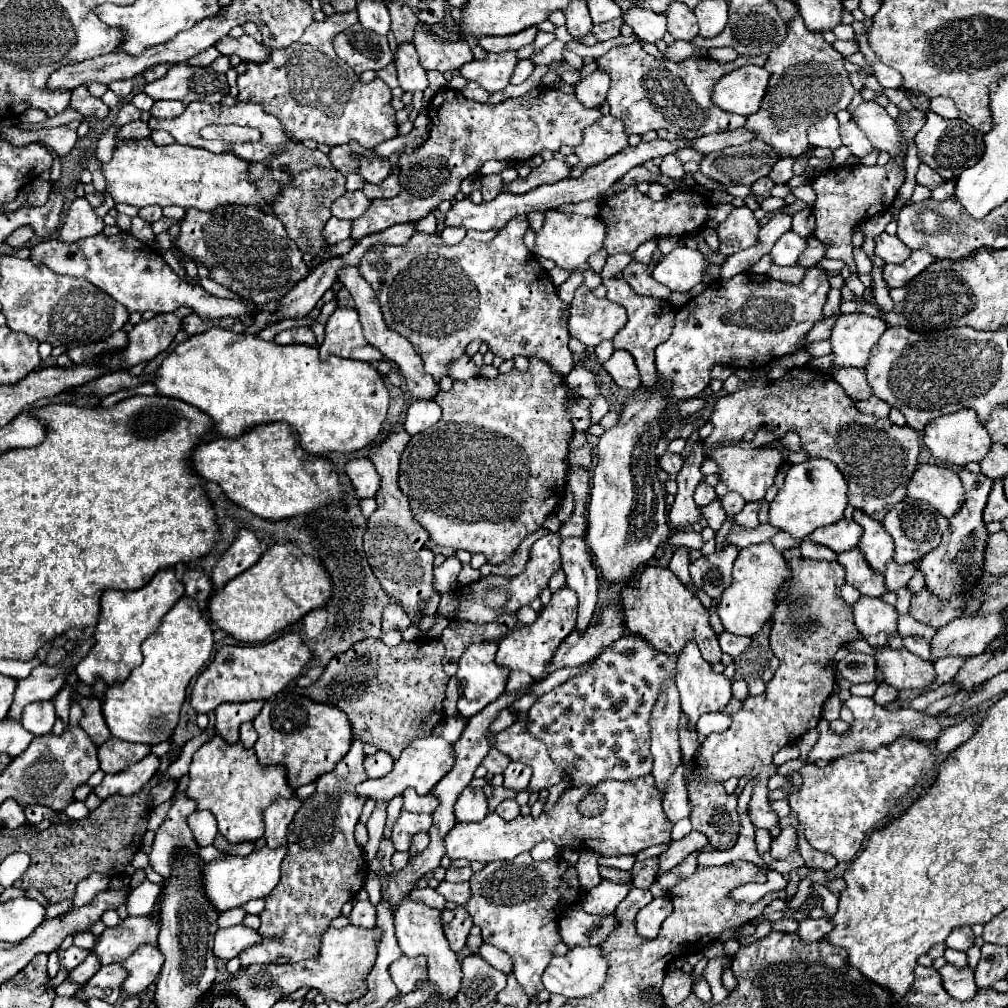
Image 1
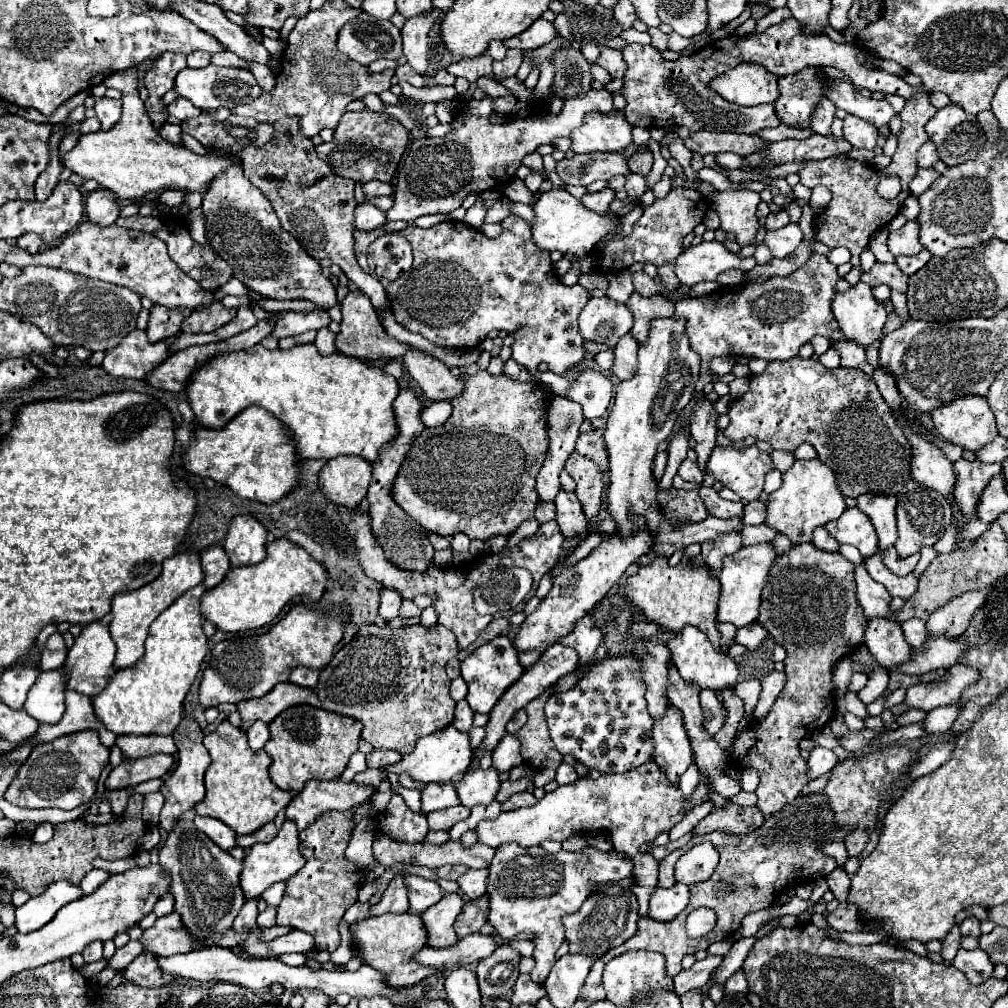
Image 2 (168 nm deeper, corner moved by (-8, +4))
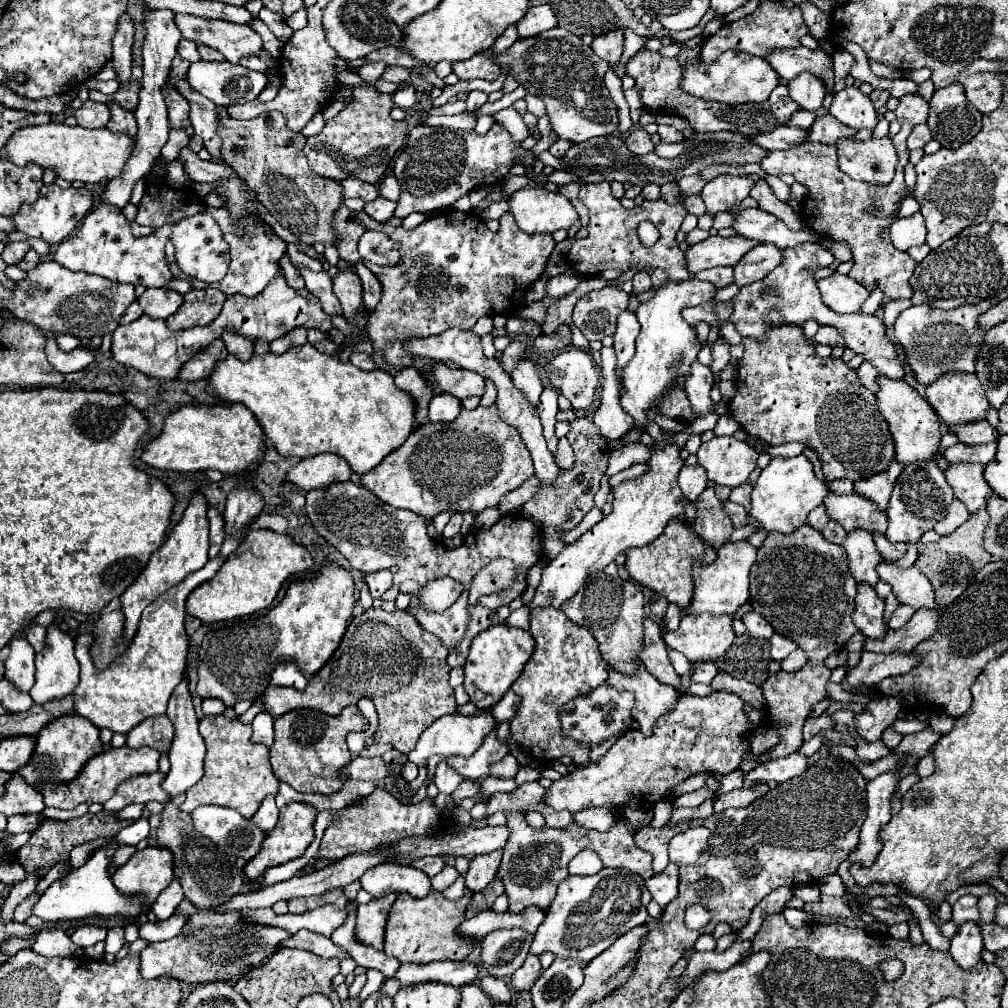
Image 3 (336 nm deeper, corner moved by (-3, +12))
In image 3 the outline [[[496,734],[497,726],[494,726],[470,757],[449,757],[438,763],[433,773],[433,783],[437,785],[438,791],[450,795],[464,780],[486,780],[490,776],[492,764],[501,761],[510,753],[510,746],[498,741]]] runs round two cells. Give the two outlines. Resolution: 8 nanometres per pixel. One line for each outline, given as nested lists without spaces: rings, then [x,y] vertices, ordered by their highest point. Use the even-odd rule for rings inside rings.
[[[494,726],[485,736],[481,746],[470,757],[449,757],[446,760],[450,769],[456,770],[463,780],[478,781],[486,780],[490,776],[492,764],[501,761],[510,753],[510,746],[504,745],[497,739],[497,726]]]
[[[446,760],[441,761],[438,764],[436,771],[433,773],[433,783],[437,785],[439,792],[450,795],[450,793],[453,793],[453,791],[458,789],[458,785],[464,781],[463,777],[458,775],[456,770],[450,769]]]

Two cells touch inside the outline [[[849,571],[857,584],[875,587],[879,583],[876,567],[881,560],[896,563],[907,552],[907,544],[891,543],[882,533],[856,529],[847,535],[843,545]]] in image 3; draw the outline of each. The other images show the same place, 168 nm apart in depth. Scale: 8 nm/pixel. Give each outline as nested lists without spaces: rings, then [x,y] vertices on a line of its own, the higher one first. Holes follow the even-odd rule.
[[[864,529],[851,531],[842,547],[845,548],[849,571],[854,581],[875,587],[880,580],[876,567],[882,557],[873,541],[873,534]]]
[[[882,533],[873,534],[873,541],[877,547],[879,556],[882,557],[882,560],[885,562],[896,563],[896,561],[902,559],[908,549],[905,543],[889,542]]]

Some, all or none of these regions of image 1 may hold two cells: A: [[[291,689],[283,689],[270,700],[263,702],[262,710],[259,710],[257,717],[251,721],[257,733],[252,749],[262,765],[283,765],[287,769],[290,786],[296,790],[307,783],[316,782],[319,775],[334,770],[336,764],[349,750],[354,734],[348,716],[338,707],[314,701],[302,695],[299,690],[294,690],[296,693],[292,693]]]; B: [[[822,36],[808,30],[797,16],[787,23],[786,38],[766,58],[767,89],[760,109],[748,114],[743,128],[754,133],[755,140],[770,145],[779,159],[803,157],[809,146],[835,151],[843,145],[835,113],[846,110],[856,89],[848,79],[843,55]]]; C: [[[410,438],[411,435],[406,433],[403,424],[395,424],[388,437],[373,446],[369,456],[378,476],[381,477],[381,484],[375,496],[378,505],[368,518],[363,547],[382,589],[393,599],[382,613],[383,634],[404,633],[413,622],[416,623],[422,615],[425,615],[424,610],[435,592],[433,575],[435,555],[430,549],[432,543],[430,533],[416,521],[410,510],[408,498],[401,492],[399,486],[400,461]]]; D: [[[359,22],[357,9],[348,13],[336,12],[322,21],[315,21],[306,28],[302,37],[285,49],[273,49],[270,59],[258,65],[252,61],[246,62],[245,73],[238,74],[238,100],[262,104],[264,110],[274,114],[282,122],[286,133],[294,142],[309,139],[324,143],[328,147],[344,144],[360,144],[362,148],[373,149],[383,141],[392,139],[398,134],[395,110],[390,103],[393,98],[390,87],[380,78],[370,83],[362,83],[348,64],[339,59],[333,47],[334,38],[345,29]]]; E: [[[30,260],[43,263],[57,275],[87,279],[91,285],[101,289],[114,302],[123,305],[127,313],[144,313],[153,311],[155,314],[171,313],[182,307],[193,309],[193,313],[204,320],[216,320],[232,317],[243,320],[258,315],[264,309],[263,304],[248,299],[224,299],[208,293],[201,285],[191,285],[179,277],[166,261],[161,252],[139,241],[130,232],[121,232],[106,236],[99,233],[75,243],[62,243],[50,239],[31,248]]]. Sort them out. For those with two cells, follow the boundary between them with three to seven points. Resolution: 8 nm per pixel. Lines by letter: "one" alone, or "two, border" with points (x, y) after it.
A: one
B: two, border (834, 114), (831, 113), (825, 116), (808, 129), (809, 145)
C: two, border (393, 602), (397, 602), (413, 621)
D: one
E: one

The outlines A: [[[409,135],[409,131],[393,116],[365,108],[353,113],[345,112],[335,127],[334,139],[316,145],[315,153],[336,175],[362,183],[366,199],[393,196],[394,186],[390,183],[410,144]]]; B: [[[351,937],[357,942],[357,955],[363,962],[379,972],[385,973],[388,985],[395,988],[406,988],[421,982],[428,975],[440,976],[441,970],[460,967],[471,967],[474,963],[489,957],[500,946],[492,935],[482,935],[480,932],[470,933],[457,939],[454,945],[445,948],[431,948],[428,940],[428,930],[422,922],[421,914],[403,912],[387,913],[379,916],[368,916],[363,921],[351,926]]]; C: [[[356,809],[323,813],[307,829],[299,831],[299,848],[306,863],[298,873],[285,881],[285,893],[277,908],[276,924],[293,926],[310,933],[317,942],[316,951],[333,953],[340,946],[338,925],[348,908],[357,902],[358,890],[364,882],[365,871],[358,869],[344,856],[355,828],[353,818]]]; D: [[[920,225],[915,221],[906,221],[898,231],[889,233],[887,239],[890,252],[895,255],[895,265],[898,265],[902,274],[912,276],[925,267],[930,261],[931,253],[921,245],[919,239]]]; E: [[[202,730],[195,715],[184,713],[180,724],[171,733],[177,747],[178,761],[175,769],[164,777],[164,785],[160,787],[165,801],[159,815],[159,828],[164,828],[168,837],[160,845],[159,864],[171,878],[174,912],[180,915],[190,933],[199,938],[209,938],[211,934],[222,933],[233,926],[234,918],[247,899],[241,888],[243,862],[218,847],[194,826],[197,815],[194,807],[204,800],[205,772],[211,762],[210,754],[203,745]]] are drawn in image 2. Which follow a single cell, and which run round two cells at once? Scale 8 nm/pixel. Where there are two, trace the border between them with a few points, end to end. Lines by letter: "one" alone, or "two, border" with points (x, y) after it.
A: two, border (362, 184), (373, 179), (389, 184)
B: two, border (429, 946), (425, 946), (413, 959), (425, 965), (438, 966), (441, 969)
C: one
D: two, border (924, 249), (911, 255), (899, 254), (895, 256)
E: two, border (193, 808), (186, 810), (168, 832)

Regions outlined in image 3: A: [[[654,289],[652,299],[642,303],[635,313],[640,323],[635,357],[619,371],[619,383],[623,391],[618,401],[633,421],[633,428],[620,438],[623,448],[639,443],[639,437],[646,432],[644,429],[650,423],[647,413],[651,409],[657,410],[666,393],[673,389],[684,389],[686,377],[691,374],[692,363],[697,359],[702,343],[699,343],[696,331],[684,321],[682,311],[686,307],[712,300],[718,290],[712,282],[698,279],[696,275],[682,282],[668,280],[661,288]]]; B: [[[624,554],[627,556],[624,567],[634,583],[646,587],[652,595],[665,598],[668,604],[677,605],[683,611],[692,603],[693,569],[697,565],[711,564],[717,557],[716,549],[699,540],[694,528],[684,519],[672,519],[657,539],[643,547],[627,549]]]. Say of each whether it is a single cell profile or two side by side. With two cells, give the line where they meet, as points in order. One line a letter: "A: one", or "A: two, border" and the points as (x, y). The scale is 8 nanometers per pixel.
A: one
B: one

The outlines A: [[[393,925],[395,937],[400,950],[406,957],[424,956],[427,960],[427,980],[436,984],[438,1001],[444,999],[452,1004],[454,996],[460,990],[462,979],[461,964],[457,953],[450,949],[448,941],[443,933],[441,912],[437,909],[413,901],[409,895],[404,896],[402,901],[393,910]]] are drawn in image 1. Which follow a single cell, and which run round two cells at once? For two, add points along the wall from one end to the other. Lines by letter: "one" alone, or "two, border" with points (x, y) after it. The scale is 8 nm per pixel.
A: one

